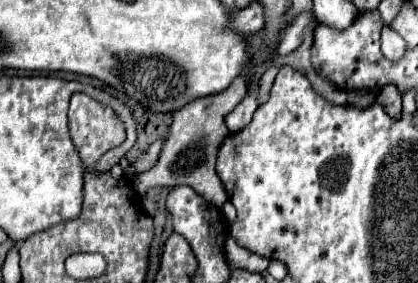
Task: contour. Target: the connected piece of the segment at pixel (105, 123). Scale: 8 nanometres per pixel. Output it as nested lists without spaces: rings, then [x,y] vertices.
[[[74,93],[70,101],[70,135],[74,139],[74,145],[80,153],[80,159],[88,171],[94,169],[94,163],[112,147],[118,147],[126,139],[126,129],[122,119],[116,115],[116,111],[96,99],[92,99],[86,93]]]

